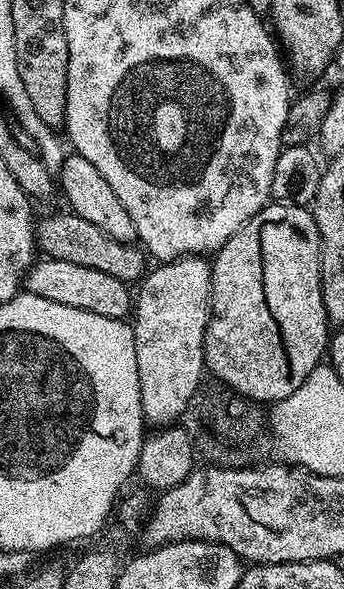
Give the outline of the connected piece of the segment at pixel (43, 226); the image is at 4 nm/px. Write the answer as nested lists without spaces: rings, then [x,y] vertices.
[[[70,212],[38,221],[36,247],[46,257],[69,260],[69,264],[81,264],[81,268],[97,268],[97,272],[109,272],[109,276],[117,276],[117,280],[128,284],[138,283],[149,269],[148,255],[138,245],[113,240],[97,224],[89,224],[89,220],[81,220],[81,216]]]

